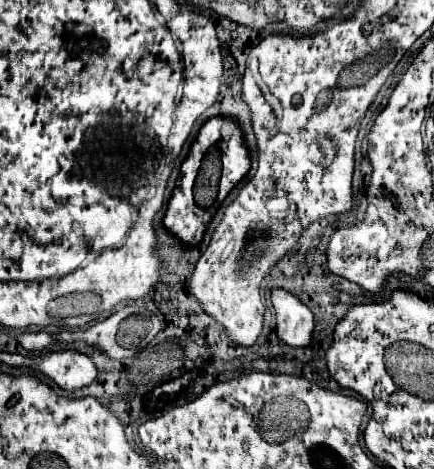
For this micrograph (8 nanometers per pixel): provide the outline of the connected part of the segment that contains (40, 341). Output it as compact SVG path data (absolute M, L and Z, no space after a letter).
M41 330L39 332L23 332L23 334L17 336L17 340L25 350L37 352L37 350L43 350L51 344L51 334L41 332Z

